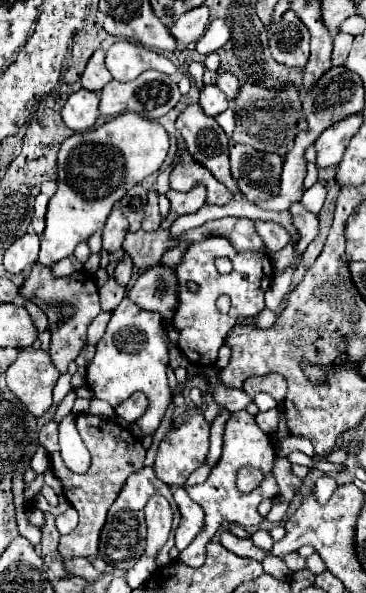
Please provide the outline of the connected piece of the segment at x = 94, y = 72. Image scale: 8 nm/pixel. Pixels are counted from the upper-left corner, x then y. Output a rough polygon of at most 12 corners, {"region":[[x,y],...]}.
{"region":[[97,50],[81,76],[83,88],[95,92],[113,78],[105,52]]}

